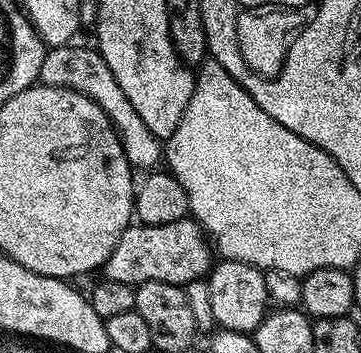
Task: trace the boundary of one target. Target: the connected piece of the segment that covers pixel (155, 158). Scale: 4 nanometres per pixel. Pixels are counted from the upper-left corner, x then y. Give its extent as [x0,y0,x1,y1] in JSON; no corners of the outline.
[40,44,163,169]

